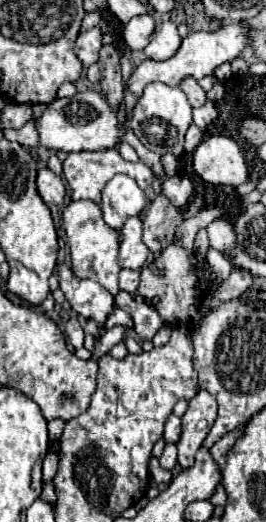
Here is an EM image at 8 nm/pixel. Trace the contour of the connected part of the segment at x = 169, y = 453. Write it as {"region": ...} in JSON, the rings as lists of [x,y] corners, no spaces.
{"region":[[[170,443],[170,445],[166,445],[166,449],[164,449],[164,453],[160,455],[160,467],[162,469],[168,469],[168,471],[172,471],[174,467],[176,467],[176,445],[174,443]]]}

